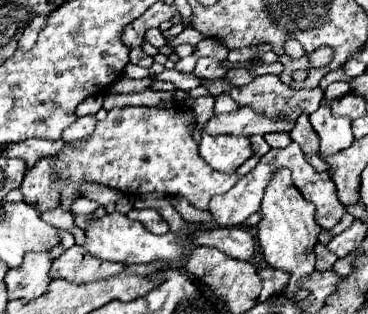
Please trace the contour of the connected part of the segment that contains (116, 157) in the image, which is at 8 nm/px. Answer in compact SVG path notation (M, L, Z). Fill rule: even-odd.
M112 108L106 120L96 122L96 128L88 138L74 140L72 146L66 144L64 150L60 150L60 154L52 160L56 190L60 192L60 208L72 212L72 202L80 198L80 186L92 182L134 196L148 192L184 196L192 206L206 210L210 198L228 192L234 182L238 182L238 176L234 172L220 174L200 158L198 144L188 128L190 118L192 114L188 110L178 108ZM58 180L66 180L66 184L60 186Z

